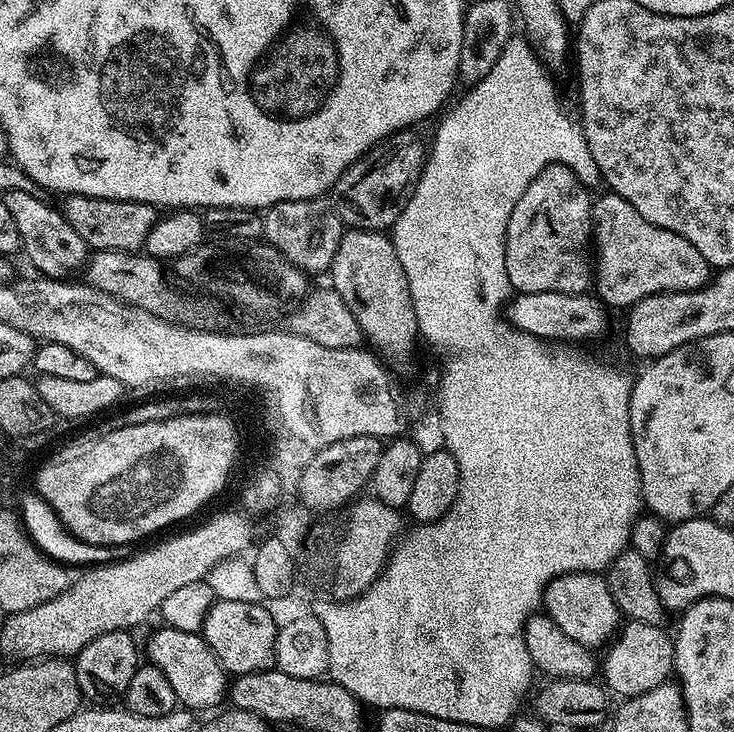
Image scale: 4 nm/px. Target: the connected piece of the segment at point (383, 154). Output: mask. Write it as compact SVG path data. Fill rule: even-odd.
M401 130L390 133L384 140L379 140L368 152L364 152L336 180L336 185L330 190L331 199L336 206L336 212L348 228L365 228L371 232L384 232L391 229L396 219L402 214L406 202L412 197L412 191L420 180L426 159L426 144L415 136L415 131Z

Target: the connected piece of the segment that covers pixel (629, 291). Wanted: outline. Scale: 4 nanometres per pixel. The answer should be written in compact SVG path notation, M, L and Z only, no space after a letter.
M608 190L605 193L592 201L591 243L594 245L594 292L609 309L627 310L647 296L659 292L689 292L708 283L710 265L690 242L686 242L686 238L662 230L662 226L654 226L654 222L646 222L646 218L642 218L642 214L638 214L638 210L634 210L634 206L617 192Z

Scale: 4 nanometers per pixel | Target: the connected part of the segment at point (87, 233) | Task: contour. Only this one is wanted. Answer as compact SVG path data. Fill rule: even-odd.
M69 193L60 210L67 222L78 232L89 249L93 251L113 251L133 253L139 251L145 238L158 222L158 212L151 204L136 200L94 198L88 195Z

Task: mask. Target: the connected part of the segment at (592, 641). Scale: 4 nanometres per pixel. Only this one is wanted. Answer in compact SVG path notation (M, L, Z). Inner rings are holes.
M570 572L567 576L556 576L544 587L543 611L564 633L570 634L574 642L582 642L590 650L603 649L617 635L622 624L622 617L614 598L610 598L610 586L603 575L595 572Z

